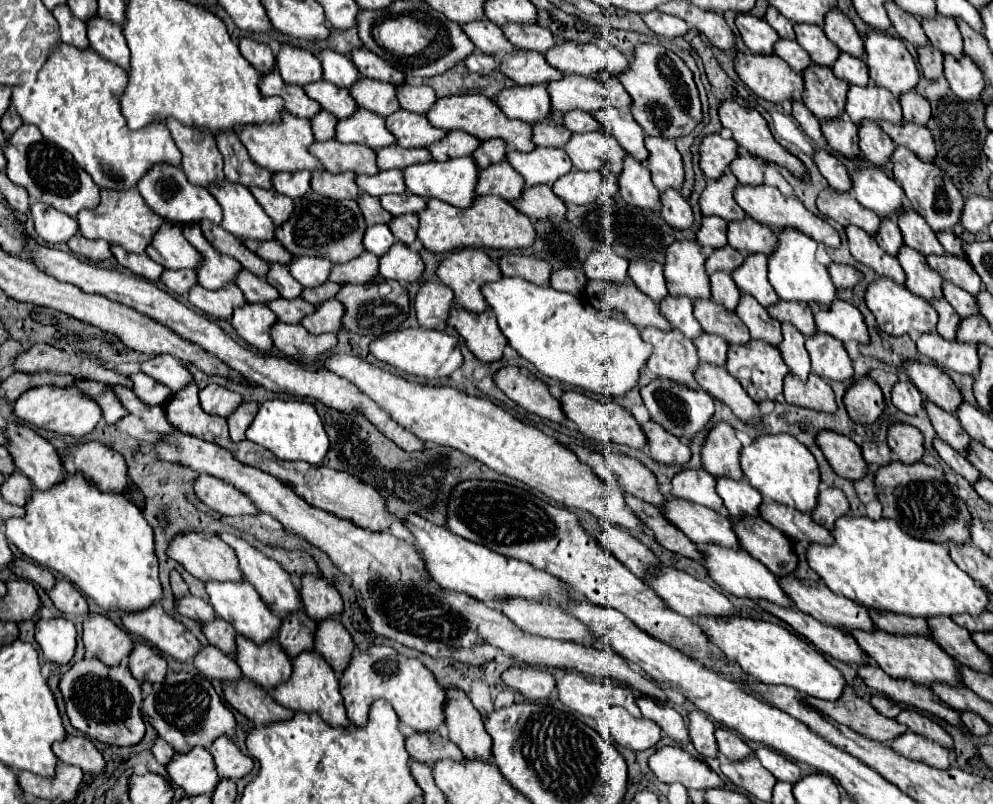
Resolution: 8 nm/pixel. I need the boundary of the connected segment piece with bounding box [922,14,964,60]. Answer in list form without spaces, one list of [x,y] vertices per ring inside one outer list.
[[[938,14],[938,20],[922,20],[922,28],[930,38],[932,46],[938,48],[942,54],[950,54],[956,60],[964,56],[962,34],[954,20],[944,20],[944,16]]]

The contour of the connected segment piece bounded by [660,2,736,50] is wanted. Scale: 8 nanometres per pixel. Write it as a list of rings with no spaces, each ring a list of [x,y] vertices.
[[[672,2],[672,4],[664,4],[660,8],[660,12],[664,14],[672,14],[682,18],[684,22],[688,22],[690,26],[694,26],[700,34],[704,34],[710,44],[714,44],[720,50],[730,50],[736,46],[736,36],[732,32],[732,28],[726,24],[722,14],[714,14],[714,12],[704,12],[700,8],[696,8],[690,2]]]

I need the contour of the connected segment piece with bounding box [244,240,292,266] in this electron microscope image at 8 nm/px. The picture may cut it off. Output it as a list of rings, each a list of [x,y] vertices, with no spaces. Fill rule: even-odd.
[[[276,240],[272,242],[244,242],[252,252],[256,252],[260,258],[264,258],[270,264],[284,264],[288,266],[292,262],[292,254]]]

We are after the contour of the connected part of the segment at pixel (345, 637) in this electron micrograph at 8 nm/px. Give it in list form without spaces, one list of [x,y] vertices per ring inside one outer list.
[[[328,618],[318,624],[316,630],[316,652],[332,666],[336,676],[342,676],[346,664],[352,660],[356,646],[348,630],[334,618]]]

